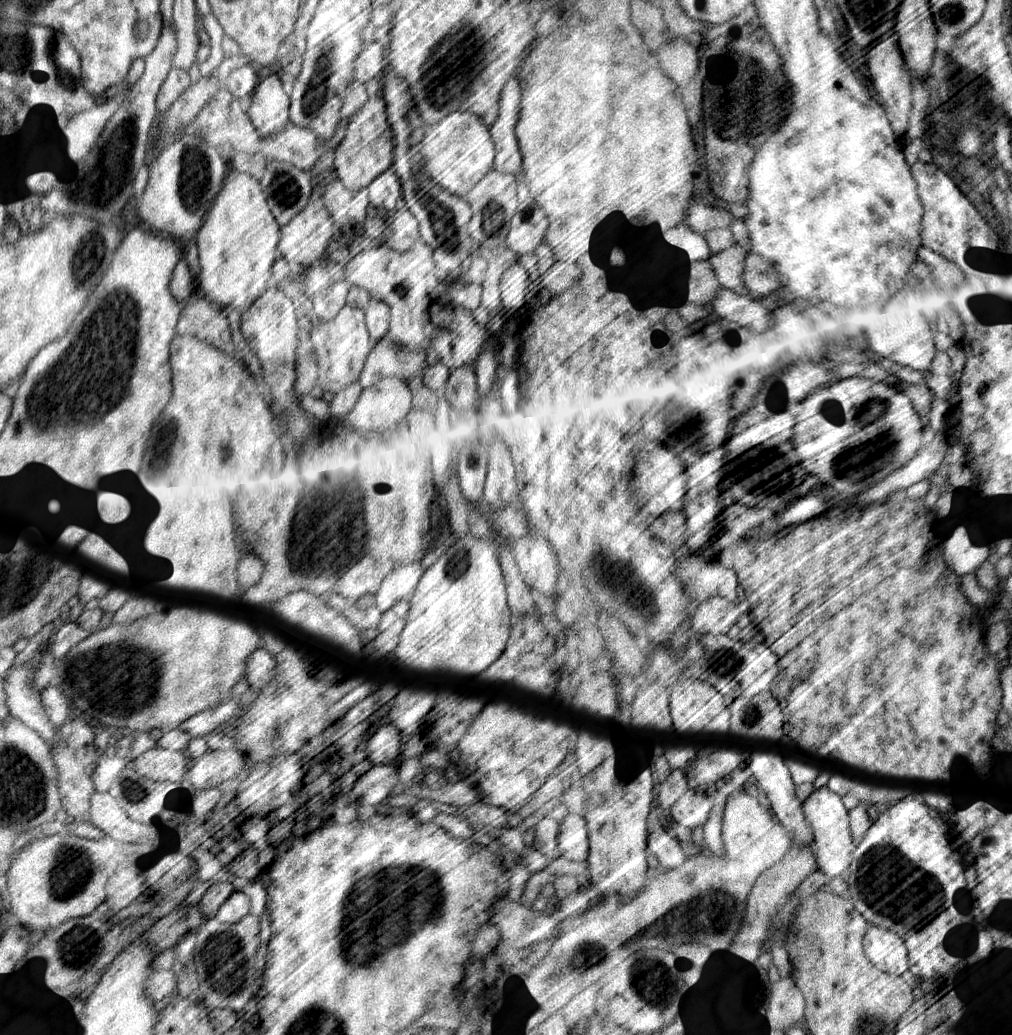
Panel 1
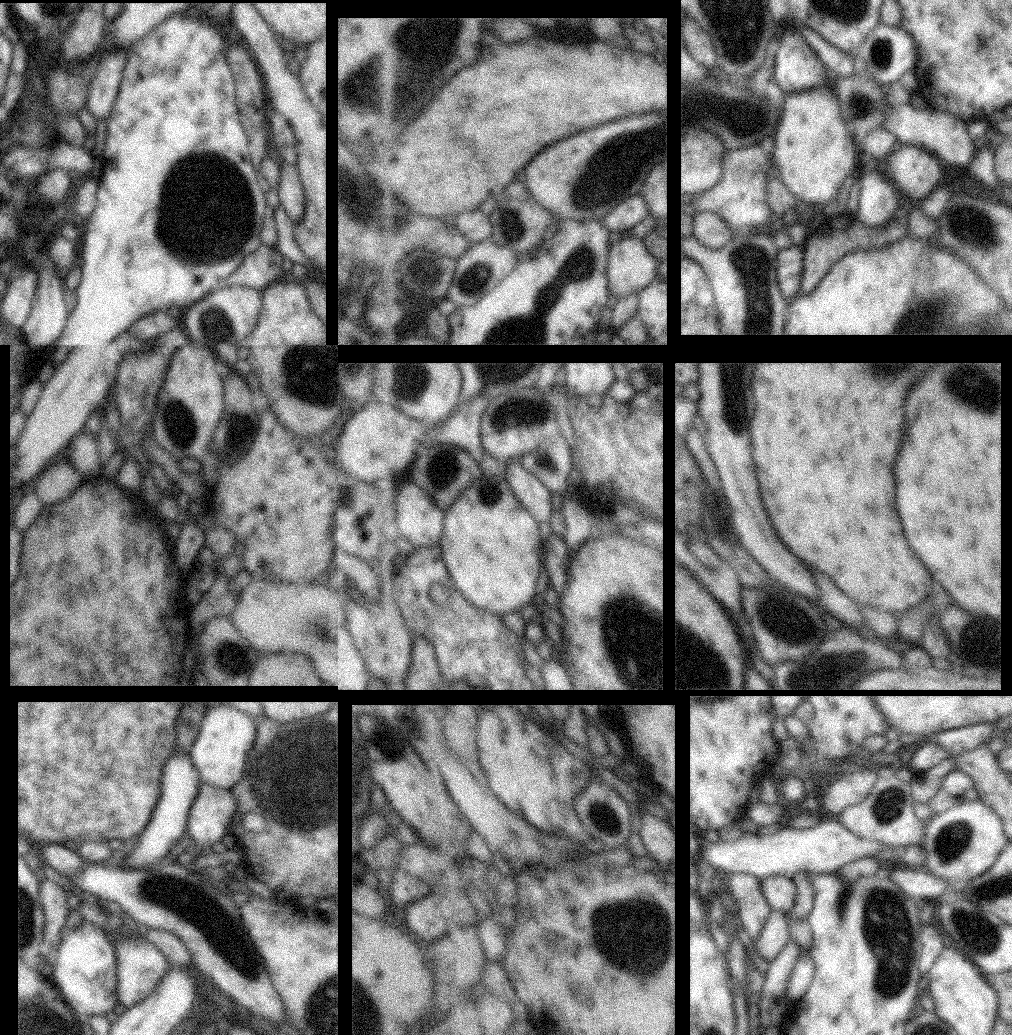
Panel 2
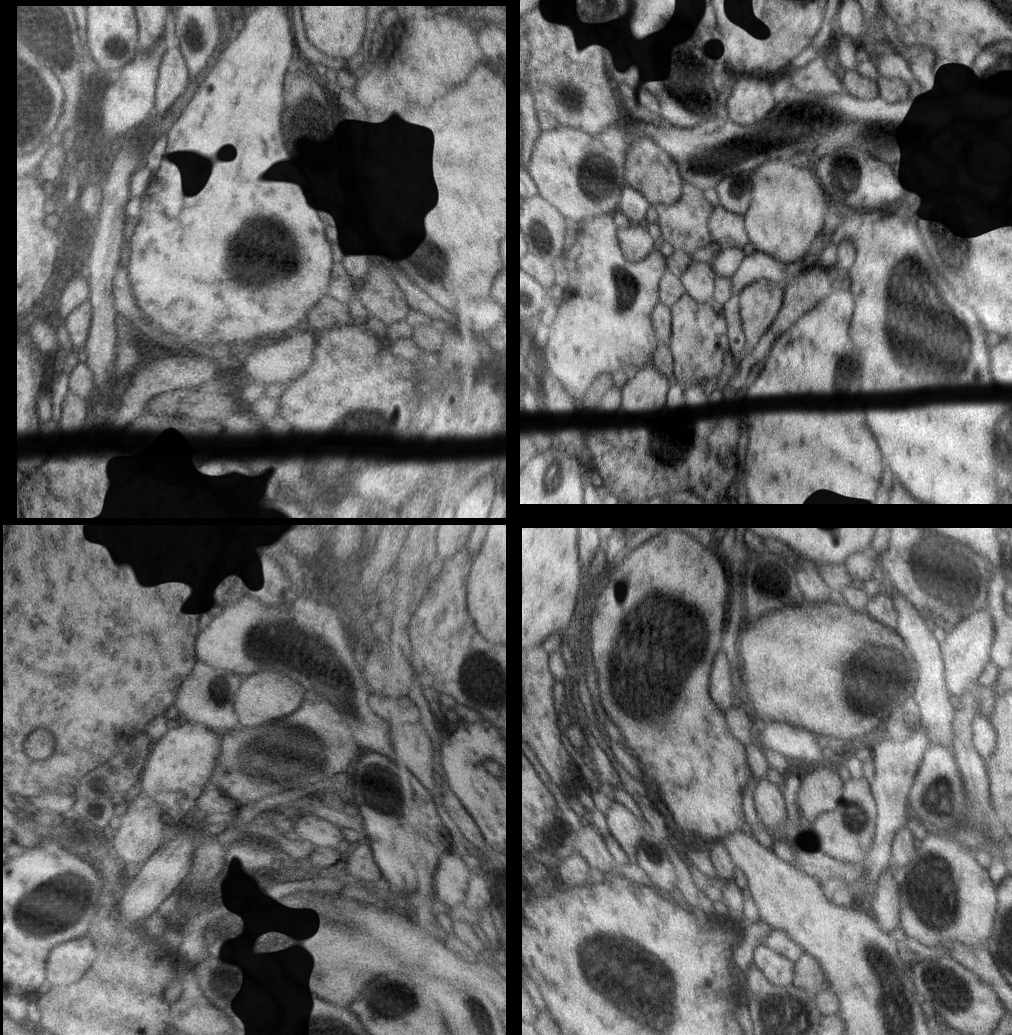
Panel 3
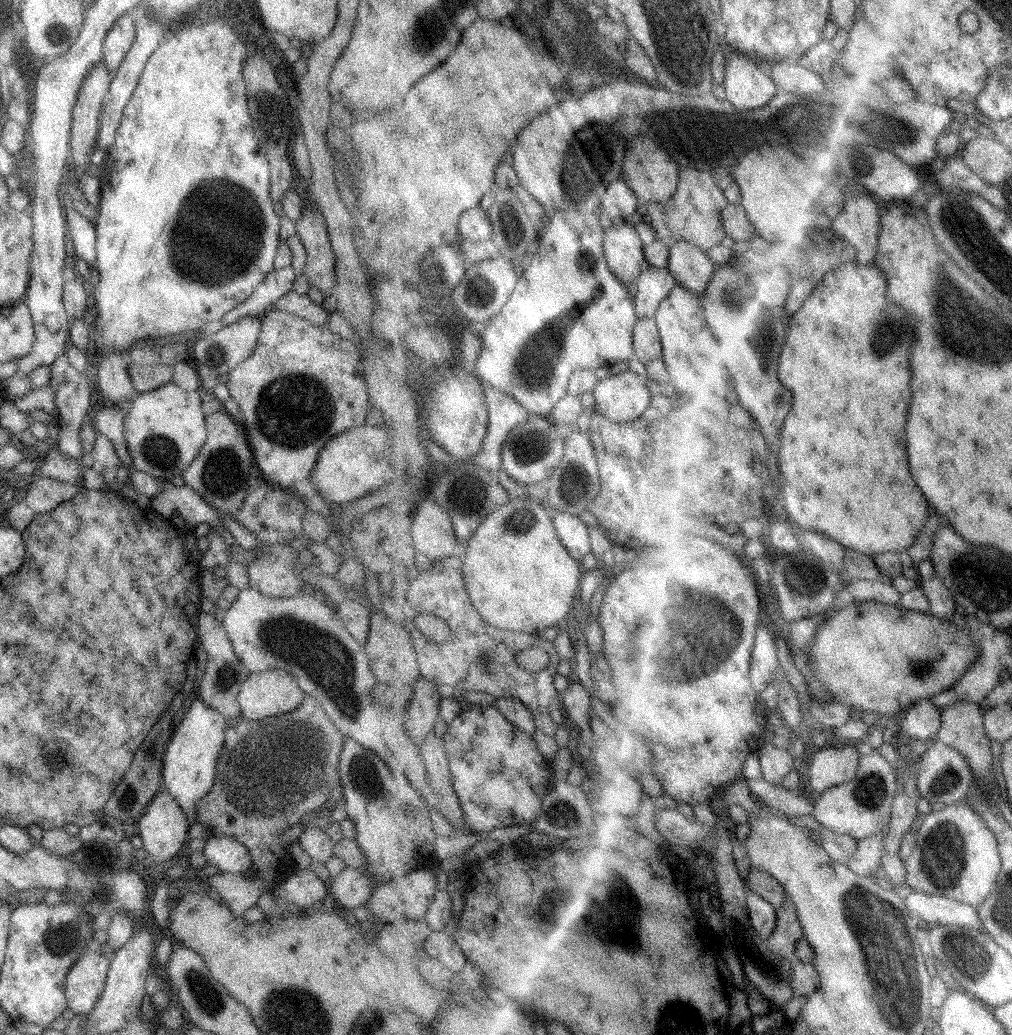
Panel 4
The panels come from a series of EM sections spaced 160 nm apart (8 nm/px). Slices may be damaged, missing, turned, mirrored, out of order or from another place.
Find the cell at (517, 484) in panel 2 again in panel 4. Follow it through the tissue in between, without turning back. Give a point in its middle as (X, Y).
(574, 535)

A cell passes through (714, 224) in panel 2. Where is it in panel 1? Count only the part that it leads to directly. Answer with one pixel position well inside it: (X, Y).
(325, 307)

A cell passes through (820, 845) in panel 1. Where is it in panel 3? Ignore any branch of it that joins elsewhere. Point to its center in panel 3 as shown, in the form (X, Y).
(138, 838)

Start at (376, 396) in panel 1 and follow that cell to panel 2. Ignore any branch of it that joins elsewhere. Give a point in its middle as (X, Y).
(589, 372)

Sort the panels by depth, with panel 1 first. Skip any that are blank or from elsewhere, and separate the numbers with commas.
1, 3, 4, 2

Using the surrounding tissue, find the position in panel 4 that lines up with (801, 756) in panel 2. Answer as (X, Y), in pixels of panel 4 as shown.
(781, 730)

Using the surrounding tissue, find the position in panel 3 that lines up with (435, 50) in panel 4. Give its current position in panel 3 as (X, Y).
(454, 82)

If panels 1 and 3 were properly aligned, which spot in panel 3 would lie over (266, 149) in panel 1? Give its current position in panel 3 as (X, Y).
(753, 148)

